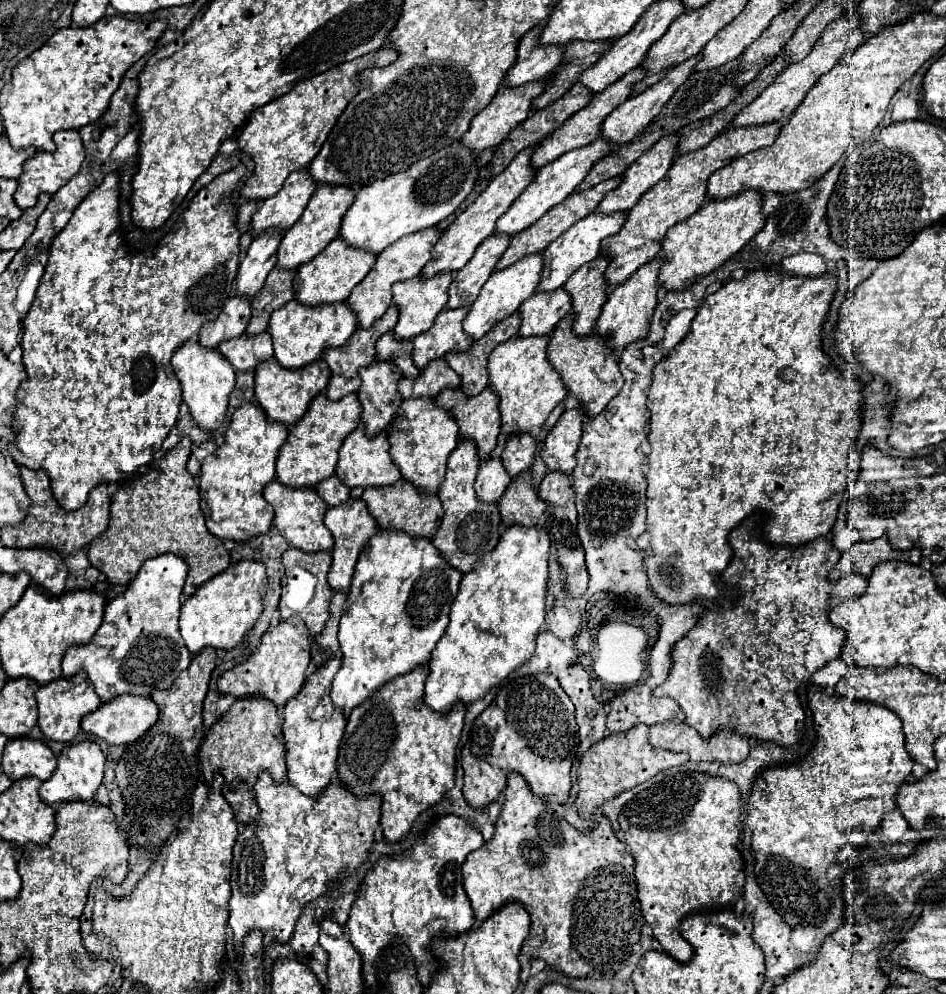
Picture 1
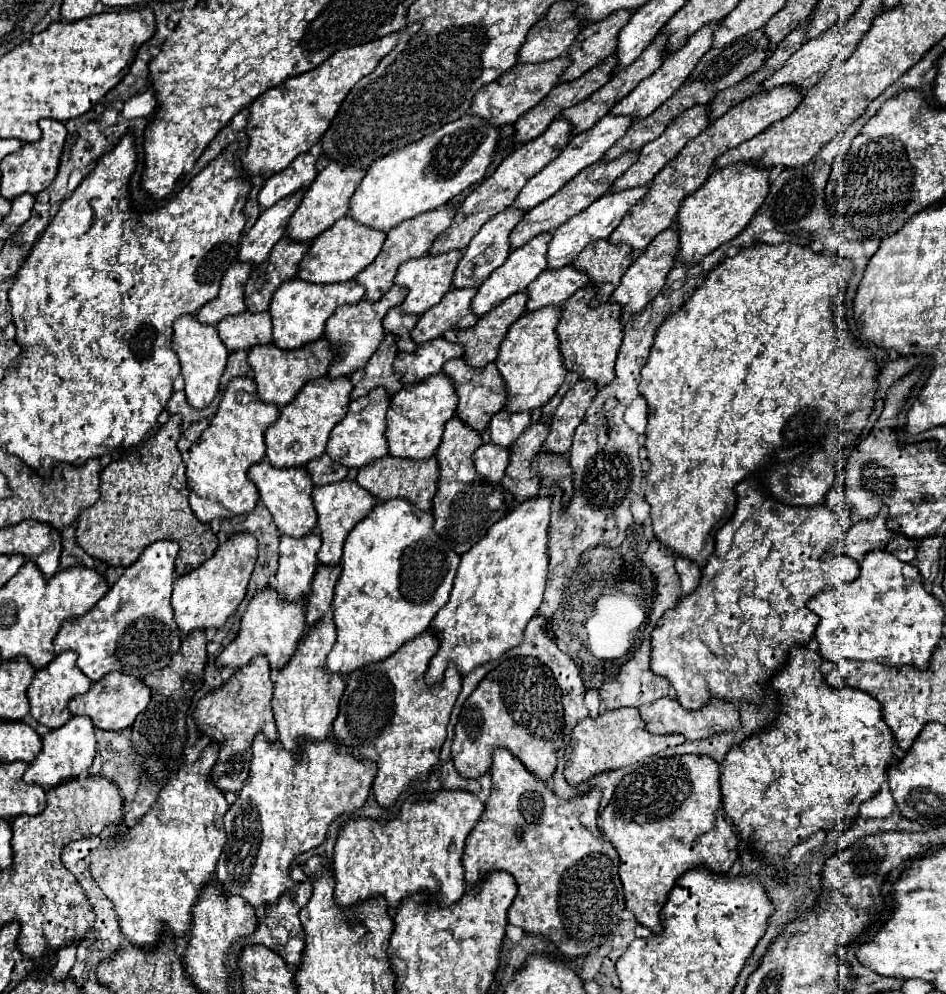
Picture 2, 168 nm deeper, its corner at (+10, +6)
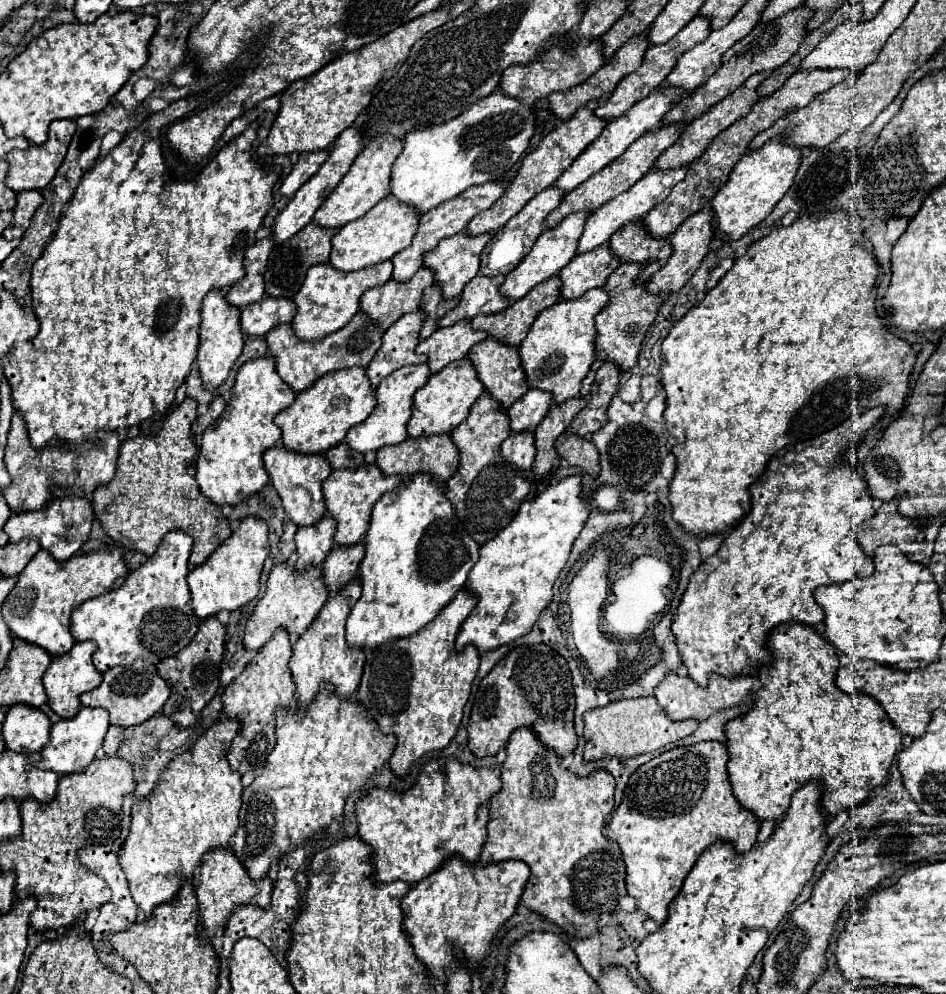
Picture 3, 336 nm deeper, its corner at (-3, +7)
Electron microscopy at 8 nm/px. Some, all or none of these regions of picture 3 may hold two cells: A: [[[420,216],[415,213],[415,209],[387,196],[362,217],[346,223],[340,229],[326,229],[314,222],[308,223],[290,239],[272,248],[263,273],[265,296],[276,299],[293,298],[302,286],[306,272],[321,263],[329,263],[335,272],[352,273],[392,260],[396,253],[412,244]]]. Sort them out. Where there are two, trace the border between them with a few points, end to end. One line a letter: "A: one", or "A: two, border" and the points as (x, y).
A: two, border (337, 230), (330, 239), (329, 262)

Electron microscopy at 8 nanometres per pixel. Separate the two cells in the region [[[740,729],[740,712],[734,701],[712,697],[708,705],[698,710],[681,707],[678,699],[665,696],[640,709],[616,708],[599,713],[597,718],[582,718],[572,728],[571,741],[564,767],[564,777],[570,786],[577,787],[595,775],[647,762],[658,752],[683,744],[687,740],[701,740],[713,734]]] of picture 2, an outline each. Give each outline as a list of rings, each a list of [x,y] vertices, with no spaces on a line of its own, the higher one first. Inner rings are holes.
[[[668,695],[644,704],[640,708],[640,713],[650,734],[683,734],[687,740],[701,740],[718,732],[740,729],[738,704],[735,704],[734,701],[724,701],[718,697],[712,697],[708,705],[702,706],[701,709],[689,710],[682,708],[678,699]]]
[[[624,707],[608,710],[599,713],[597,718],[582,718],[572,728],[564,777],[570,786],[577,787],[595,775],[603,776],[608,771],[631,767],[642,761],[647,762],[658,752],[681,745],[683,742],[683,734],[650,734],[645,721],[642,720],[640,709]]]

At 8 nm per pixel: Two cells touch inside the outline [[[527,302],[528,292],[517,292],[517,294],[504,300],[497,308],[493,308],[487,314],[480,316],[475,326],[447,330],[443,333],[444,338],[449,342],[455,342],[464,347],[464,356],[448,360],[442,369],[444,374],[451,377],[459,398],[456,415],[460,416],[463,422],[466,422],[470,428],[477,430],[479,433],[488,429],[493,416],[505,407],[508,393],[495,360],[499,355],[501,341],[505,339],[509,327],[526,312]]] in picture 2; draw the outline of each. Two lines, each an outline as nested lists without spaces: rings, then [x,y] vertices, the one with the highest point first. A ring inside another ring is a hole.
[[[517,292],[517,294],[504,300],[497,308],[493,308],[493,310],[490,310],[487,314],[480,316],[475,326],[464,329],[447,330],[447,332],[443,333],[443,336],[449,340],[449,342],[455,342],[464,347],[464,358],[470,366],[483,368],[491,362],[495,363],[499,355],[501,341],[505,339],[509,327],[526,312],[527,302],[528,292]]]
[[[461,356],[445,362],[442,372],[450,376],[455,385],[455,391],[459,398],[456,415],[460,416],[470,428],[483,433],[485,429],[488,429],[493,416],[499,410],[504,409],[507,401],[508,393],[503,377],[501,377],[501,371],[494,362],[483,368],[475,368],[468,364],[464,356]]]

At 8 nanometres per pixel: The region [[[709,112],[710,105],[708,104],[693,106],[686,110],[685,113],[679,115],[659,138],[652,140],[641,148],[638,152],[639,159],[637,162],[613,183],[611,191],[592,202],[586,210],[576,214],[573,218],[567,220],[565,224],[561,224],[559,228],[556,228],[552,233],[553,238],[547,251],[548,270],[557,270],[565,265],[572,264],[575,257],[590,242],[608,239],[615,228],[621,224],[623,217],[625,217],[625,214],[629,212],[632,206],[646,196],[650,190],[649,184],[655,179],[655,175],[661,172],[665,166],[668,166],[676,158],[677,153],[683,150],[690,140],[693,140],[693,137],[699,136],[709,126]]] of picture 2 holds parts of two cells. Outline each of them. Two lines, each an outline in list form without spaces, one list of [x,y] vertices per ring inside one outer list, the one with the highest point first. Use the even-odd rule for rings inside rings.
[[[708,104],[693,106],[686,110],[685,113],[679,115],[678,118],[673,120],[673,123],[666,128],[665,132],[659,136],[659,138],[652,140],[641,148],[638,152],[639,159],[637,162],[629,167],[628,170],[613,183],[611,191],[620,192],[627,188],[636,188],[652,183],[655,179],[655,175],[658,174],[658,172],[661,172],[665,166],[668,166],[668,164],[676,158],[677,153],[683,150],[690,140],[693,140],[693,137],[699,136],[699,134],[709,126],[709,112],[710,105]]]
[[[648,184],[636,188],[627,188],[620,192],[609,191],[598,200],[595,200],[595,202],[592,202],[586,210],[573,216],[573,218],[567,220],[565,224],[561,224],[559,228],[553,231],[553,238],[548,246],[548,270],[557,270],[563,268],[565,265],[572,264],[575,257],[579,255],[590,242],[608,239],[615,228],[621,224],[625,214],[627,214],[632,206],[637,204],[641,198],[646,196],[649,190],[650,185]]]

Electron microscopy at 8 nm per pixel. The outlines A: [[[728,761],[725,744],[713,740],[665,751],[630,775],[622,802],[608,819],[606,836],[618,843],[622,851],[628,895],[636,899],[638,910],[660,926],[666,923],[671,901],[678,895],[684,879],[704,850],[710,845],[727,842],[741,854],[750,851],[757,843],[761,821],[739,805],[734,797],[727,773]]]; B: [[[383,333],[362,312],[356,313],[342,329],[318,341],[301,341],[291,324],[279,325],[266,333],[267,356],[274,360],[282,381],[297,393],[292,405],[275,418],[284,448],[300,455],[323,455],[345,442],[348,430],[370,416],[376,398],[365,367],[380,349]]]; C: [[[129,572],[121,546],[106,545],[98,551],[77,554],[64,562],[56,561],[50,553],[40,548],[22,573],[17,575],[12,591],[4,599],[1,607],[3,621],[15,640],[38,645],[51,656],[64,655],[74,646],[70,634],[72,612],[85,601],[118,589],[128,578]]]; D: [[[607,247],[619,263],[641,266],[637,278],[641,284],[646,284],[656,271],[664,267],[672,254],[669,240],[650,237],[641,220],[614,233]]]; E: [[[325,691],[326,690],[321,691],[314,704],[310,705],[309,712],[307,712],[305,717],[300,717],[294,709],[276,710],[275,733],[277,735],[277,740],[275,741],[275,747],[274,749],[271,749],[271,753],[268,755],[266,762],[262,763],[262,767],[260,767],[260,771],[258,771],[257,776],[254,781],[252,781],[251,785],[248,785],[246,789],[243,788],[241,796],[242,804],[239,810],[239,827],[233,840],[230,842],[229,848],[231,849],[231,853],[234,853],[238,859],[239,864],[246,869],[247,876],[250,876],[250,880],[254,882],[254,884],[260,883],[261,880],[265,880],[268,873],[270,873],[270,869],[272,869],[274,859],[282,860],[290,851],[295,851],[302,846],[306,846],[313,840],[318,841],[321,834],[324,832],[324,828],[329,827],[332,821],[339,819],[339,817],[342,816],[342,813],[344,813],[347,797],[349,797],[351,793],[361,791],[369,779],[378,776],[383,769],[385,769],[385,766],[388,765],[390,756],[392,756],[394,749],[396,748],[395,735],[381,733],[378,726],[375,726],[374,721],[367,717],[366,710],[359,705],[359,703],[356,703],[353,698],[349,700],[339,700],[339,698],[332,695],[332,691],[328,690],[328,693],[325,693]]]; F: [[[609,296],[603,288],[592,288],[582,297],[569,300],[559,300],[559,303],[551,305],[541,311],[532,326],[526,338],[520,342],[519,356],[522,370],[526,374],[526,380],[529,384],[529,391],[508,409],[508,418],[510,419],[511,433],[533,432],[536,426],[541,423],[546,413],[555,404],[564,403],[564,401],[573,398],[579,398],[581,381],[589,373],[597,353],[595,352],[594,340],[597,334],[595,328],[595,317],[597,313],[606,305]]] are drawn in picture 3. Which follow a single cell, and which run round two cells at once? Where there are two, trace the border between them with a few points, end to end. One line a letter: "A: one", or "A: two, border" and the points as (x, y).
A: one
B: two, border (364, 368), (362, 366), (349, 366), (326, 372), (310, 386), (297, 393)
C: one
D: one
E: one
F: two, border (529, 388), (534, 387), (547, 391), (554, 404)

